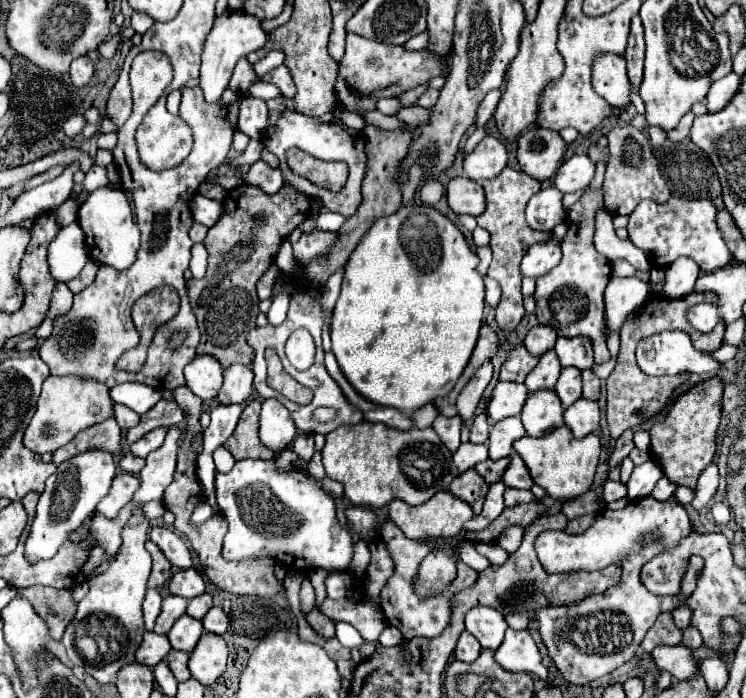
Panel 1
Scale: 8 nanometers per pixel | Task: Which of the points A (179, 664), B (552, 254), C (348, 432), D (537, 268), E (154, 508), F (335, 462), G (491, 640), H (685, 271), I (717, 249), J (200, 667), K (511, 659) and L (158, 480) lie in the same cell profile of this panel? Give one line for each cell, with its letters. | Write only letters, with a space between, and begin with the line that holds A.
A
B D
C F
E
G
H
I
J
K
L

